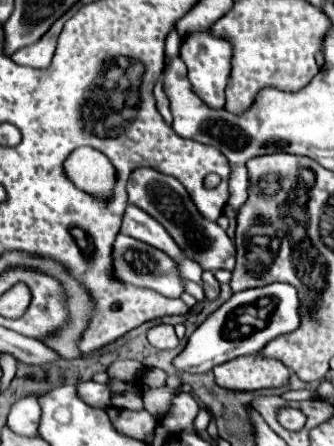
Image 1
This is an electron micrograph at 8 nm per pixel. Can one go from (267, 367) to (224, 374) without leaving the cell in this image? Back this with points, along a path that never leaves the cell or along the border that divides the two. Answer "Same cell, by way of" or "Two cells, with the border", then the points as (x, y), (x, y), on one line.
Same cell, by way of (264, 374), (226, 378)

